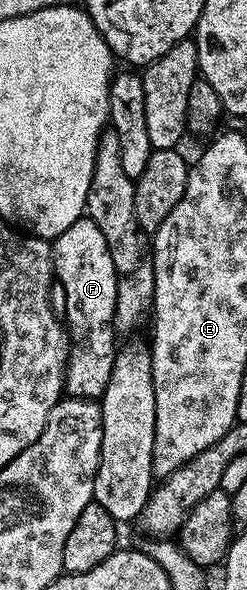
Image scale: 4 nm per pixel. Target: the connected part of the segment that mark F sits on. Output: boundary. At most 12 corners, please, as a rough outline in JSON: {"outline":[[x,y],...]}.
{"outline":[[87,216],[52,243],[70,342],[64,393],[111,376],[117,277]]}

